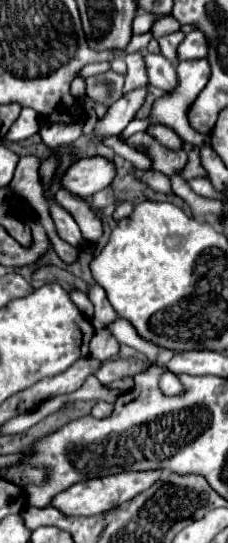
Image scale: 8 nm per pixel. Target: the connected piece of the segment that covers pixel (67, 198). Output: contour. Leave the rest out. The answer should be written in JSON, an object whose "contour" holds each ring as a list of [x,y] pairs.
{"contour":[[[61,188],[57,194],[55,194],[55,200],[71,212],[71,216],[75,216],[75,222],[79,224],[81,228],[81,234],[85,240],[89,242],[97,242],[103,234],[103,224],[101,224],[101,218],[91,210],[91,204],[81,200],[81,198],[75,198],[71,192],[67,192],[65,188]]]}

